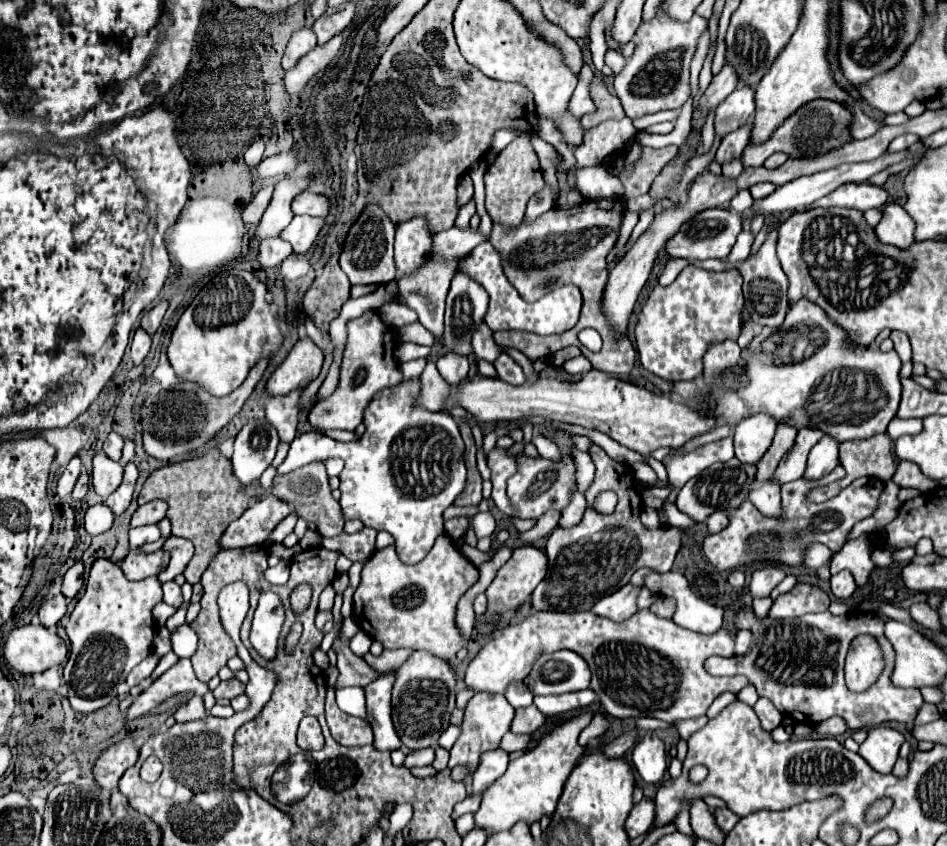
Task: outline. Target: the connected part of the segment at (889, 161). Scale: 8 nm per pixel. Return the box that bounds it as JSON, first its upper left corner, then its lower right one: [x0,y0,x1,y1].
[743,150,909,224]

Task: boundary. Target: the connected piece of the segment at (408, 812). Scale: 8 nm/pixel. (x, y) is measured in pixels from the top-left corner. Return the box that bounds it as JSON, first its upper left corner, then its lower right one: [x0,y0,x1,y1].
[391,804,413,830]

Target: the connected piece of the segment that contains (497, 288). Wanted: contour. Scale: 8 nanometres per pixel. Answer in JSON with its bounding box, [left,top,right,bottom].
[459,244,581,334]

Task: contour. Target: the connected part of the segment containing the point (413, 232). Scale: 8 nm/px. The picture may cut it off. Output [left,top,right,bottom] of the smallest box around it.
[395,218,431,280]

